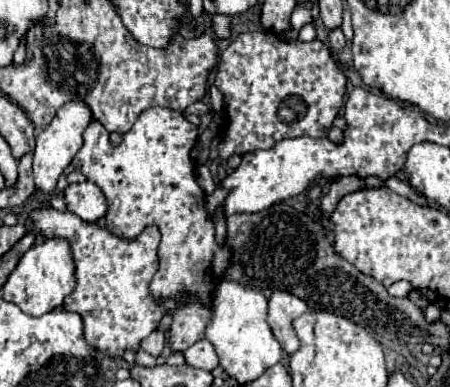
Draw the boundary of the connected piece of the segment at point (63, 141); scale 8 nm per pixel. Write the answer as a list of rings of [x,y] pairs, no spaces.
[[[68,101],[62,105],[52,119],[52,123],[36,137],[34,149],[34,181],[42,193],[52,193],[56,189],[56,181],[66,165],[74,159],[78,149],[82,147],[82,133],[92,123],[92,111],[84,101]]]

